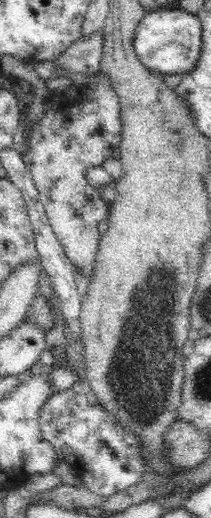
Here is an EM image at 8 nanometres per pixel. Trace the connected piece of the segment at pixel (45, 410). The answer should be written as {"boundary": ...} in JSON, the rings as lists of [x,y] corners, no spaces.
{"boundary":[[[86,382],[53,392],[40,408],[38,418],[43,438],[53,445],[61,461],[67,462],[93,494],[113,496],[139,484],[146,472],[140,458],[139,438],[125,432],[99,405]]]}

